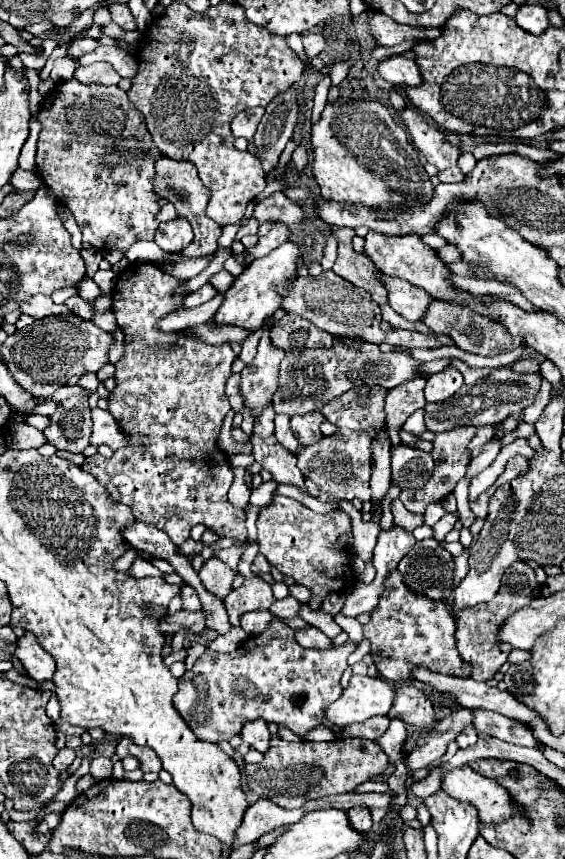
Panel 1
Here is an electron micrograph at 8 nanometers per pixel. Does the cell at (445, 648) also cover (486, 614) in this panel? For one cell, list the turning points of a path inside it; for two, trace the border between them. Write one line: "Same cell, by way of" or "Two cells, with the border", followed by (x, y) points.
Two cells, with the border (454, 614), (454, 616), (456, 617), (455, 635), (457, 649), (459, 650), (461, 657), (466, 662), (470, 663), (471, 677)

